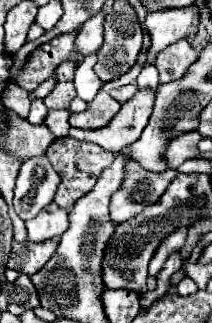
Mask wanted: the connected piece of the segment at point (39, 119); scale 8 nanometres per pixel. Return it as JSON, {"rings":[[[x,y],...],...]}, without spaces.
{"rings":[[[33,100],[31,101],[31,108],[27,120],[34,125],[41,124],[44,121],[47,112],[48,108],[45,106],[43,100]]]}

